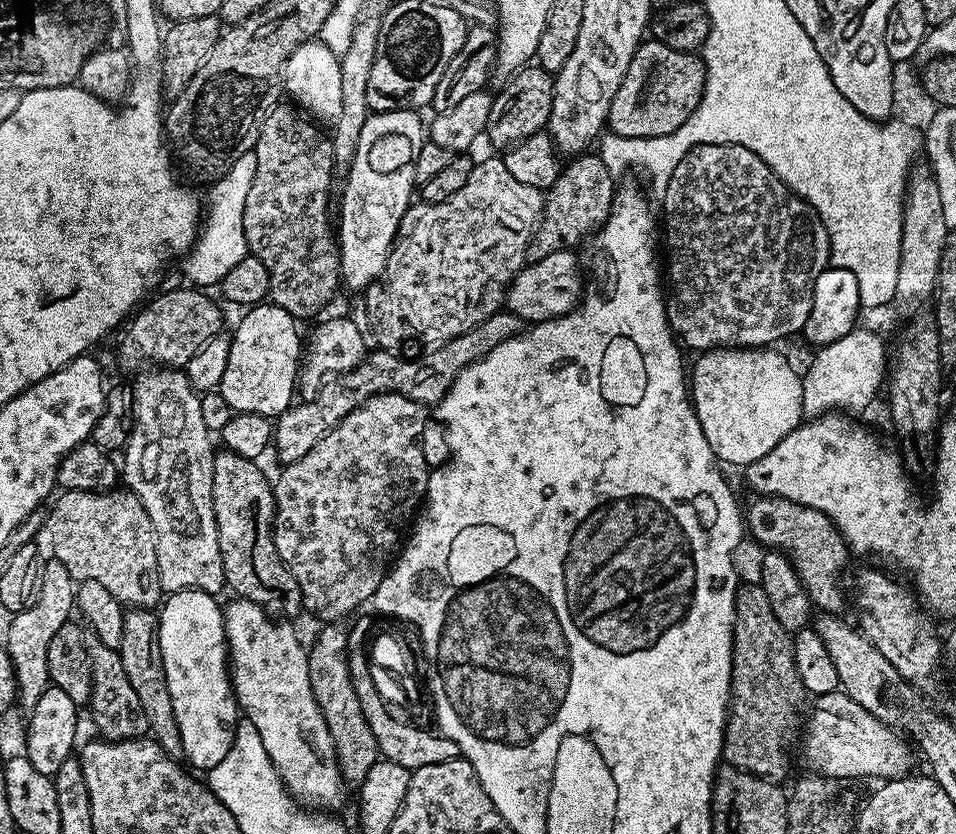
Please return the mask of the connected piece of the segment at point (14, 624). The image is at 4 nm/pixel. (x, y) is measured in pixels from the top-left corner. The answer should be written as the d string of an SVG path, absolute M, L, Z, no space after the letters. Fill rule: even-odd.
M54 558L45 559L42 590L38 590L38 602L34 602L34 606L26 610L15 613L9 619L12 621L8 624L6 647L16 675L18 704L19 707L24 707L24 710L31 710L50 686L46 654L50 651L50 641L54 639L54 633L73 619L77 587L77 581L73 580L70 570L66 570L62 562Z

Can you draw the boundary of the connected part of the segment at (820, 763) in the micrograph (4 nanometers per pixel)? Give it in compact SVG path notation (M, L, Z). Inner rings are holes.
M828 690L819 696L810 716L810 732L800 742L804 762L811 773L835 780L889 780L900 779L913 771L914 758L904 738L891 725L881 722L842 690Z

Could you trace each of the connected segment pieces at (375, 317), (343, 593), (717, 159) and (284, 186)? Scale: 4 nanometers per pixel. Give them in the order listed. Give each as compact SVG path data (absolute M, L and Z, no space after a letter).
M496 158L496 160L484 160L481 164L479 161L473 167L470 178L466 178L466 186L462 186L462 190L458 190L458 194L446 198L446 202L438 202L437 204L416 202L406 209L405 216L401 219L397 228L396 239L388 252L388 260L385 262L384 271L379 279L369 284L366 289L366 295L368 295L368 324L372 327L373 338L380 343L377 345L384 350L396 350L399 349L398 346L403 340L436 340L432 342L453 340L458 334L466 334L466 330L478 326L495 312L501 311L508 295L508 288L502 288L502 286L509 286L512 279L520 273L521 268L526 263L528 243L533 232L536 231L536 223L540 221L540 215L544 209L544 197L545 193L541 189L526 186L526 182L518 182L518 178L514 178L514 174L510 174L510 170L506 170L503 159Z
M383 392L380 396L371 396L362 406L358 406L350 414L346 414L346 418L342 418L342 422L338 422L338 426L334 426L334 430L330 430L330 434L326 434L326 438L322 438L322 442L318 442L318 446L314 446L314 450L310 450L310 454L298 458L298 462L283 465L279 469L280 477L275 477L276 522L272 526L274 546L278 550L282 562L288 567L290 574L294 574L294 578L298 582L303 611L305 613L313 612L320 622L343 621L345 619L343 616L352 611L355 613L357 611L355 608L359 604L367 605L371 601L382 582L384 573L389 571L390 561L401 543L400 531L403 530L404 523L408 519L411 521L417 515L422 501L427 497L430 463L428 464L423 450L420 449L420 435L423 434L424 423L428 420L428 416L424 412L427 412L425 405L397 392Z
M697 144L686 154L686 158L682 158L682 162L678 162L678 166L674 170L674 174L668 183L668 189L663 192L662 200L664 200L664 240L662 236L662 248L668 251L668 272L666 268L666 303L668 306L668 326L678 337L679 343L685 349L696 348L697 353L707 352L710 348L731 348L733 346L772 346L777 342L775 340L784 340L787 336L803 333L806 318L810 318L810 306L814 302L814 282L818 282L818 274L822 274L824 268L829 267L830 253L828 251L828 235L826 234L826 226L821 222L820 215L808 205L802 197L791 192L784 182L770 170L770 166L766 166L766 162L762 162L762 158L758 158L758 154L754 154L750 150L746 150L746 146L738 146L737 144Z
M281 102L277 104L275 107L271 109L268 113L265 113L265 118L262 123L260 123L259 128L259 136L256 139L256 144L253 148L253 152L255 154L255 174L254 180L250 184L249 193L246 194L246 203L245 209L243 210L243 233L246 234L246 242L248 246L248 251L251 255L256 256L260 262L262 262L263 266L267 270L267 274L270 275L270 290L268 291L271 303L276 304L282 310L286 310L289 312L291 316L295 316L297 318L303 318L303 316L312 316L315 312L320 312L324 307L327 306L328 303L332 300L332 295L335 294L337 288L340 288L341 285L341 276L340 276L340 252L339 246L337 244L337 237L334 231L334 226L330 224L330 216L328 214L328 208L330 206L330 186L332 184L332 174L336 172L335 160L333 158L333 144L331 139L324 133L324 135L318 130L320 129L311 119L308 119L297 107L293 105L286 105L286 102Z

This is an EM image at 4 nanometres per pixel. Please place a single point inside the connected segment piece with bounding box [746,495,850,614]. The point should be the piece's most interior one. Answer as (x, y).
(810, 539)

